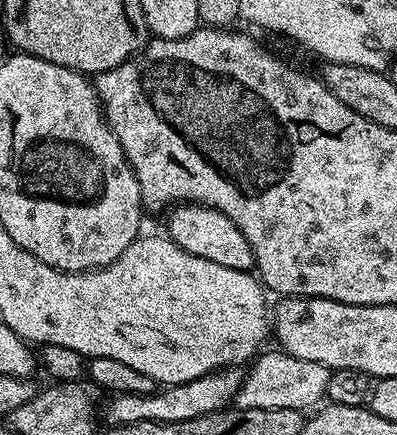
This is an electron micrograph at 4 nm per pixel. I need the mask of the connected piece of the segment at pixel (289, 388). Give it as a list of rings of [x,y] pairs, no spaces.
[[[262,351],[248,365],[235,399],[236,407],[251,410],[295,410],[312,409],[326,399],[331,370],[319,362],[307,362],[307,358],[295,358],[289,352]]]

